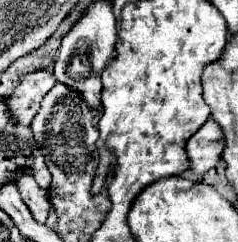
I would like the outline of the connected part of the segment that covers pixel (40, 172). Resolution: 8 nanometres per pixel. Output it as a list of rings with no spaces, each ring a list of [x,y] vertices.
[[[36,148],[33,151],[34,157],[36,157],[36,167],[34,167],[34,179],[36,183],[42,187],[42,189],[50,188],[50,171],[45,164],[44,156],[40,149]]]

